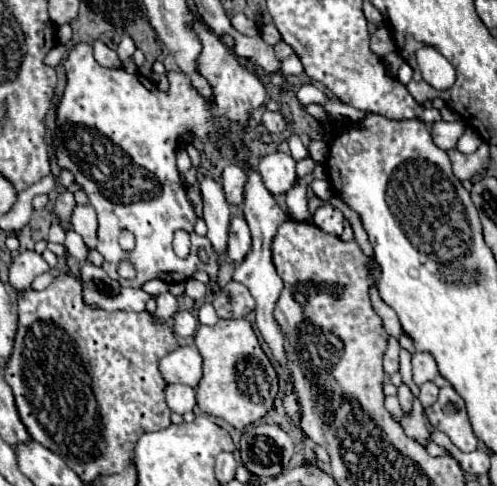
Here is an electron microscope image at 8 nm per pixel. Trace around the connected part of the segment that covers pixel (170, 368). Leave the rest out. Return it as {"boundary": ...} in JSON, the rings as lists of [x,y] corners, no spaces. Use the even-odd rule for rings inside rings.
{"boundary":[[[179,346],[159,360],[159,372],[167,384],[187,384],[195,388],[201,380],[201,356],[195,346]]]}

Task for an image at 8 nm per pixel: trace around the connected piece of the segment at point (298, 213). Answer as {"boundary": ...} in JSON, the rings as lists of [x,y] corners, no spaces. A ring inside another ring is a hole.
{"boundary":[[[305,176],[303,180],[297,180],[295,188],[291,188],[291,192],[287,192],[287,216],[291,220],[311,222],[311,218],[313,218],[313,214],[309,212],[309,206],[307,206],[307,196],[305,196],[307,184],[311,184],[309,176]]]}

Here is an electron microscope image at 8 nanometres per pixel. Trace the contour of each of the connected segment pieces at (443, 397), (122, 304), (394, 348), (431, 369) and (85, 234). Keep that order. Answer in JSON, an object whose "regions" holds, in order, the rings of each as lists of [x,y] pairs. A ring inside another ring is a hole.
{"regions":[[[[445,384],[439,390],[437,402],[433,406],[425,408],[425,416],[429,420],[429,426],[447,434],[459,450],[473,452],[477,448],[479,440],[467,418],[465,402],[451,384]]],[[[85,262],[81,266],[81,284],[83,284],[83,298],[93,308],[103,310],[133,310],[143,312],[151,294],[141,288],[123,288],[119,282],[111,280],[103,268]]],[[[389,338],[389,346],[383,358],[383,370],[385,374],[395,374],[399,370],[399,342],[395,338]]],[[[415,352],[413,354],[413,382],[421,386],[423,382],[433,380],[439,374],[435,358],[427,352]]],[[[75,206],[71,226],[85,240],[87,248],[95,248],[95,244],[97,244],[97,216],[91,206]]]]}

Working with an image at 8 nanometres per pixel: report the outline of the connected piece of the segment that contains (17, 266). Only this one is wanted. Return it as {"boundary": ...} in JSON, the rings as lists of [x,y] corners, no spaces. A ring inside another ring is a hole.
{"boundary":[[[27,250],[27,252],[21,252],[9,266],[9,282],[13,288],[17,290],[27,290],[33,282],[35,276],[43,274],[43,272],[49,272],[49,264],[43,260],[41,254],[33,252],[33,250]]]}

